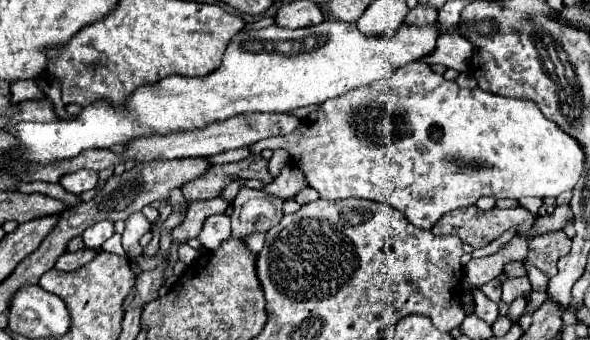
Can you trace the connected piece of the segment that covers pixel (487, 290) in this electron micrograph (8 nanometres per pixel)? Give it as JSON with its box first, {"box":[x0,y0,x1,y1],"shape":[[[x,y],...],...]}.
{"box":[481,278,502,303],"shape":[[[498,278],[493,279],[489,283],[481,287],[482,292],[492,301],[499,303],[501,300],[501,286],[502,283]]]}

